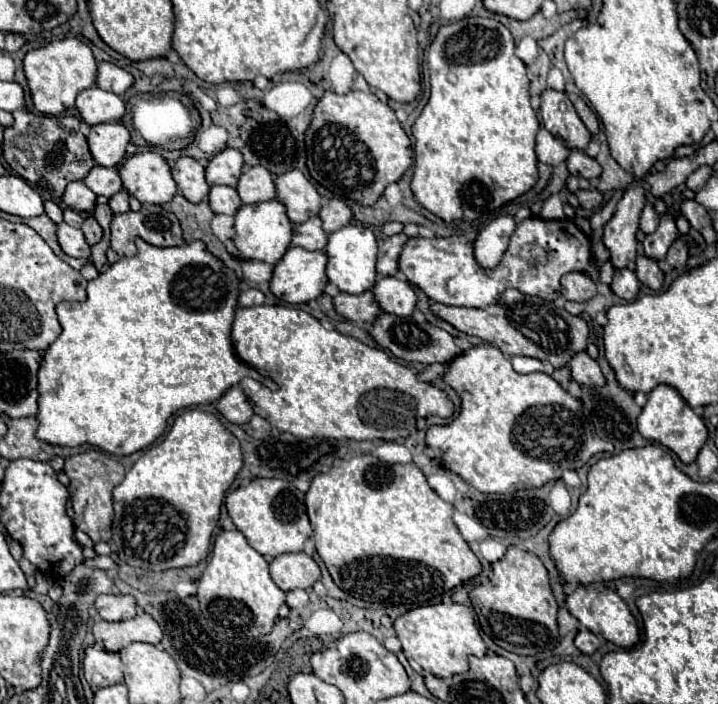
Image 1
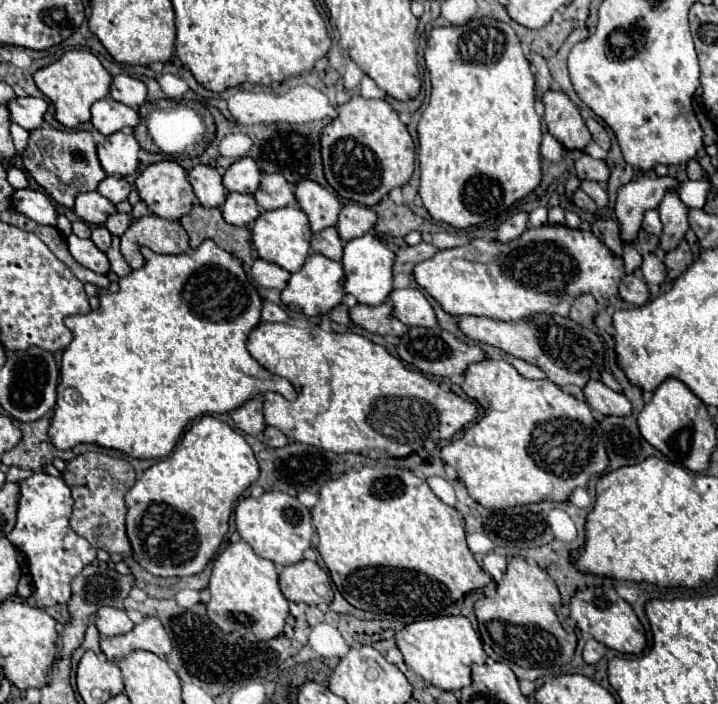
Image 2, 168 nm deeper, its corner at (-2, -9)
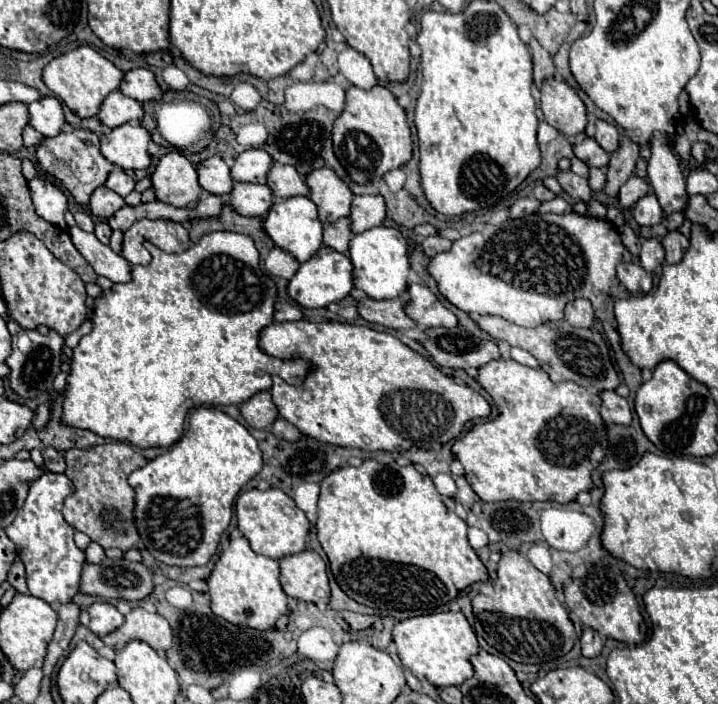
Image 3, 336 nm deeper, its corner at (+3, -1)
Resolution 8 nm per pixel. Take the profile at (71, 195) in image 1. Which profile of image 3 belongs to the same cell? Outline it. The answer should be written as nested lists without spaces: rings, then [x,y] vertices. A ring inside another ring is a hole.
[[[97,187],[93,193],[91,193],[91,199],[89,199],[89,211],[91,215],[95,215],[97,219],[107,219],[111,217],[117,209],[121,209],[125,205],[123,197],[117,195],[115,191],[107,189],[107,187]]]

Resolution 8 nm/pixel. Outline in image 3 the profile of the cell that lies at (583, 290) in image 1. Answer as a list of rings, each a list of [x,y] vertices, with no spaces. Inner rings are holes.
[[[581,297],[565,305],[565,319],[573,327],[591,327],[593,325],[593,307],[591,301]]]

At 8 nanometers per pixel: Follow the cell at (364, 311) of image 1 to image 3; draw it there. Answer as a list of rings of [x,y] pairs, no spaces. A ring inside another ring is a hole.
[[[399,295],[395,299],[361,299],[357,305],[359,315],[375,325],[383,325],[389,329],[413,329],[415,323],[405,315],[403,305],[407,303],[407,295]]]

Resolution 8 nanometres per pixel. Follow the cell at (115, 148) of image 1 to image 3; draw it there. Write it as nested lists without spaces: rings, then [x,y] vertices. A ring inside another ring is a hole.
[[[119,125],[101,137],[101,155],[125,171],[147,169],[151,157],[147,153],[149,133],[141,125]]]

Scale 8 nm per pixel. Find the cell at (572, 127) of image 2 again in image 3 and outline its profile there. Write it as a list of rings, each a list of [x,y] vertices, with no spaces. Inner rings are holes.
[[[545,79],[541,85],[541,111],[545,115],[545,121],[555,127],[563,135],[579,135],[585,131],[587,125],[587,111],[579,95],[563,81],[559,79]]]

